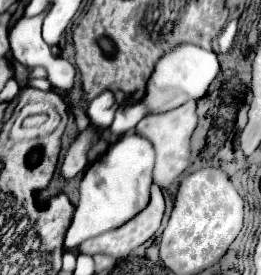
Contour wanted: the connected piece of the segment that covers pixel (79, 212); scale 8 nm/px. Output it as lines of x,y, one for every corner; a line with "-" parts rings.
130,132
112,144
112,148
86,170
80,182
80,202
66,232
66,250
76,250
76,246
88,238
96,238
108,230
120,228
124,222
140,214
140,210
144,210
144,206
150,202
152,168
154,148
146,138

